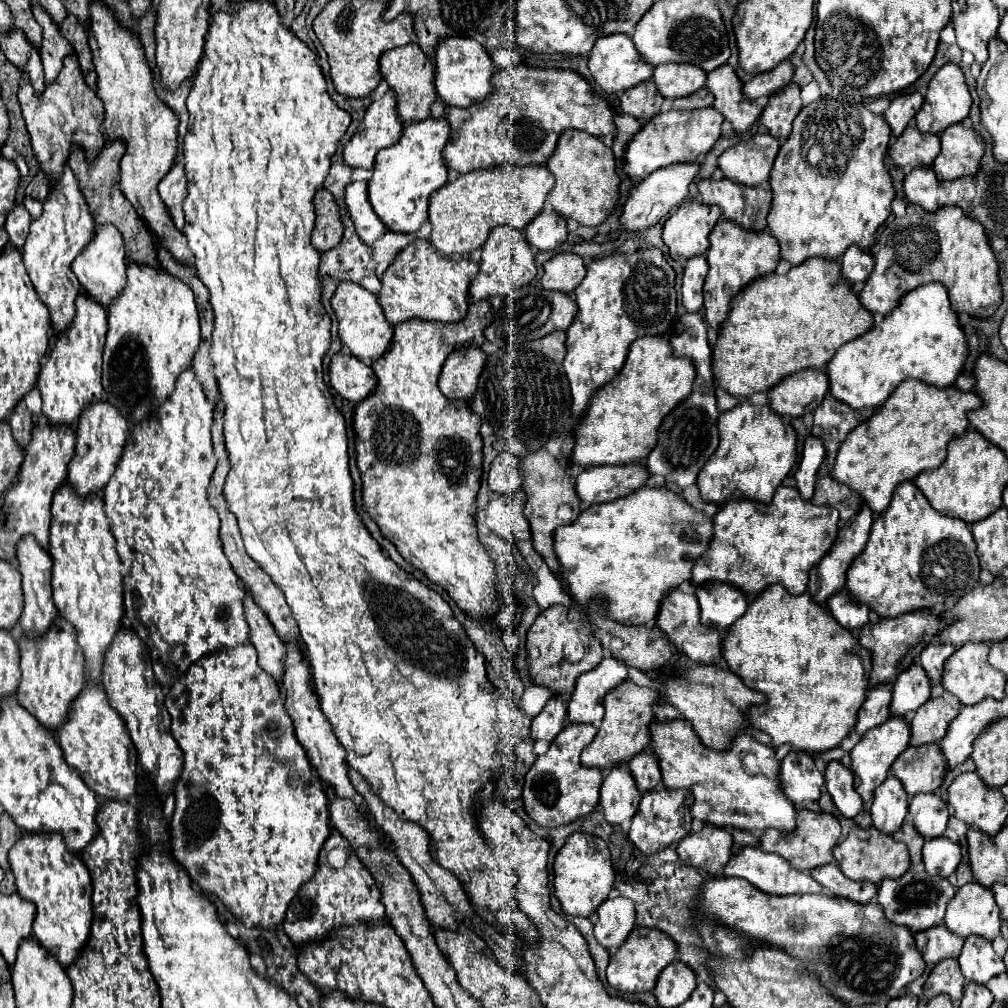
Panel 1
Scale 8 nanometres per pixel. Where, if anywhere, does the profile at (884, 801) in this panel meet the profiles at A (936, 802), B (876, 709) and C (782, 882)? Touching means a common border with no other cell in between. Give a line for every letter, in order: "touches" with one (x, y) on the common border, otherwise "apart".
A: touches (908, 806)
B: apart
C: apart

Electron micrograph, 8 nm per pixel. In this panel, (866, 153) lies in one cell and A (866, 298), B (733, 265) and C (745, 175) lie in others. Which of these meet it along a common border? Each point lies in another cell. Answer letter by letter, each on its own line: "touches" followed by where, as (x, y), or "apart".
A: touches (873, 259)
B: touches (777, 242)
C: touches (773, 164)

